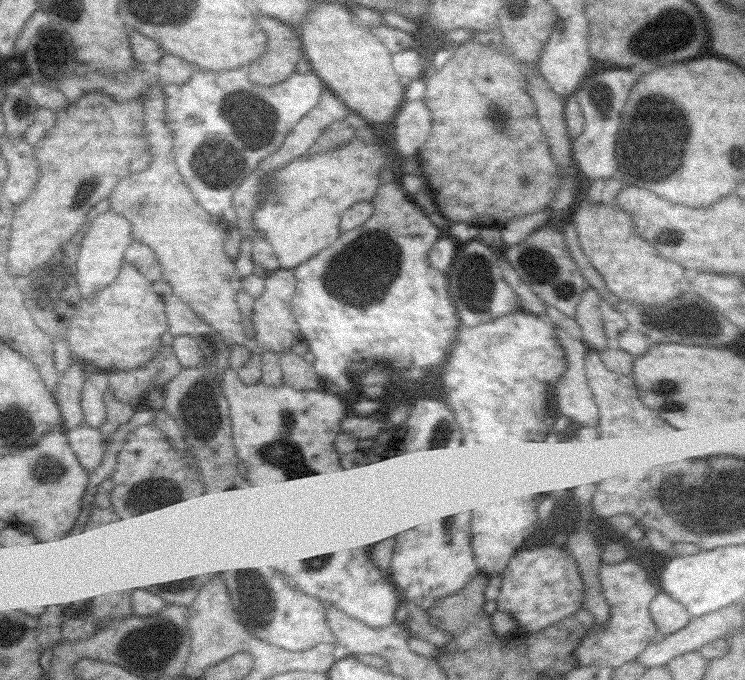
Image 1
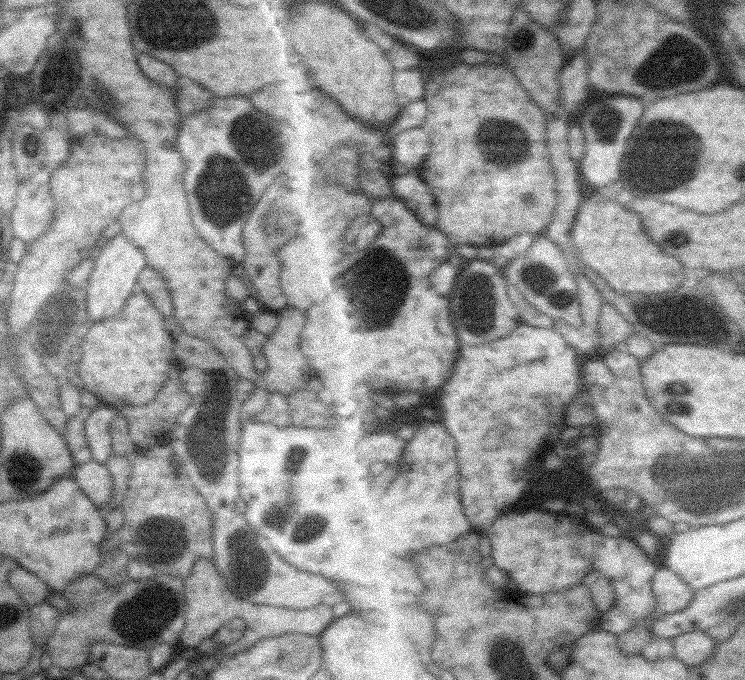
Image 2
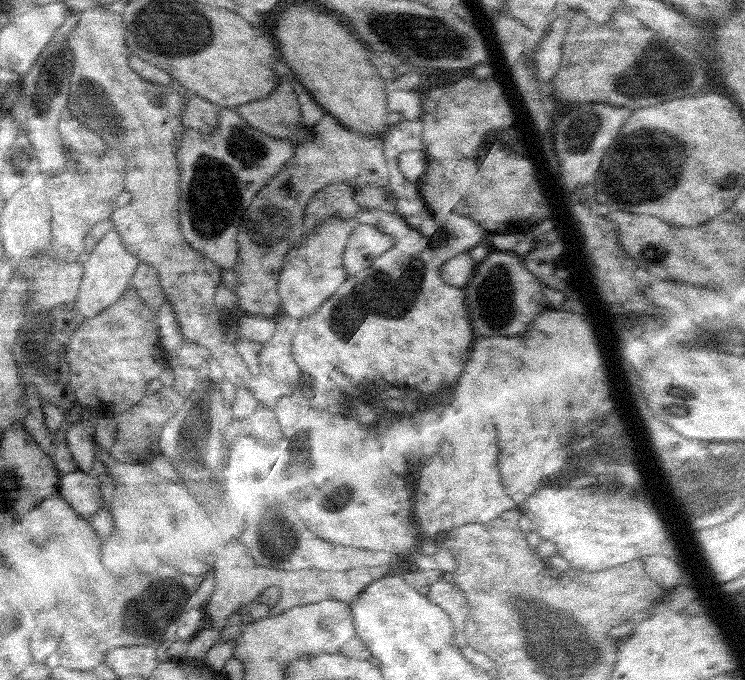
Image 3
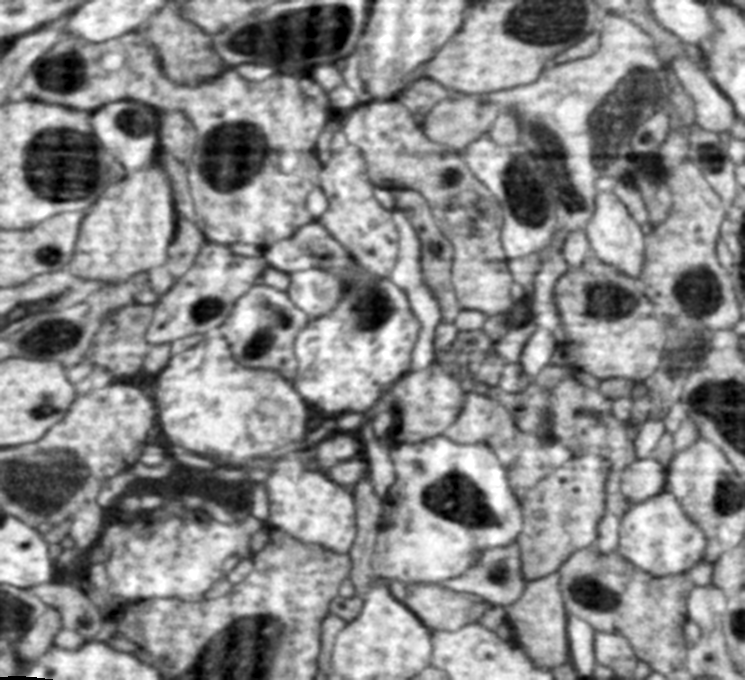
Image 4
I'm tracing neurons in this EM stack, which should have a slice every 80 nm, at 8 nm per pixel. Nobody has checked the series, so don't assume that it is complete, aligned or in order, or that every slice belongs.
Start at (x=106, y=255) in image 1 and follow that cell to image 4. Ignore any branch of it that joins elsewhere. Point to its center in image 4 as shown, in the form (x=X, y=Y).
(x=612, y=235)

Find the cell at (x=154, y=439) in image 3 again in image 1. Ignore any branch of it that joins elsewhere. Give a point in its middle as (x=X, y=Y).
(x=130, y=386)

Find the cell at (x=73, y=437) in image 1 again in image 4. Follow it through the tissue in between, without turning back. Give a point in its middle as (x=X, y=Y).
(x=643, y=478)

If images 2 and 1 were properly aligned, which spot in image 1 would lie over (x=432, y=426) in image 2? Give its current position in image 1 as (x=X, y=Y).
(x=429, y=406)

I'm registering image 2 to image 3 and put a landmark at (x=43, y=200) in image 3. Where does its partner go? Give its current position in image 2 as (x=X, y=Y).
(x=57, y=193)

